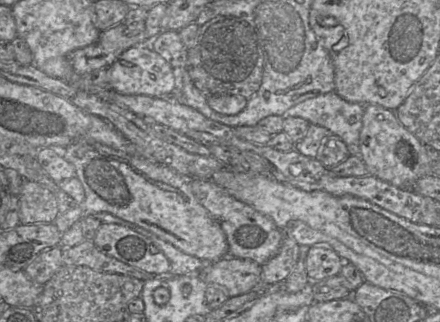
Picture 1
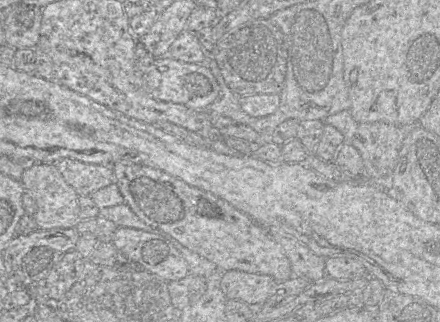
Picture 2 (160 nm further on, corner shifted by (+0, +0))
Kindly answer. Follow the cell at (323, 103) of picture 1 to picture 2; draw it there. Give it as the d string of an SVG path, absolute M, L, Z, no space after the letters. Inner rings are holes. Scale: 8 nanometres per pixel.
M350 110L330 115L323 122L335 127L343 135L344 141L359 151L364 165L364 175L368 181L386 191L394 191L393 174L399 162L404 139L411 131L411 125L399 126L385 122L361 123L353 118Z

